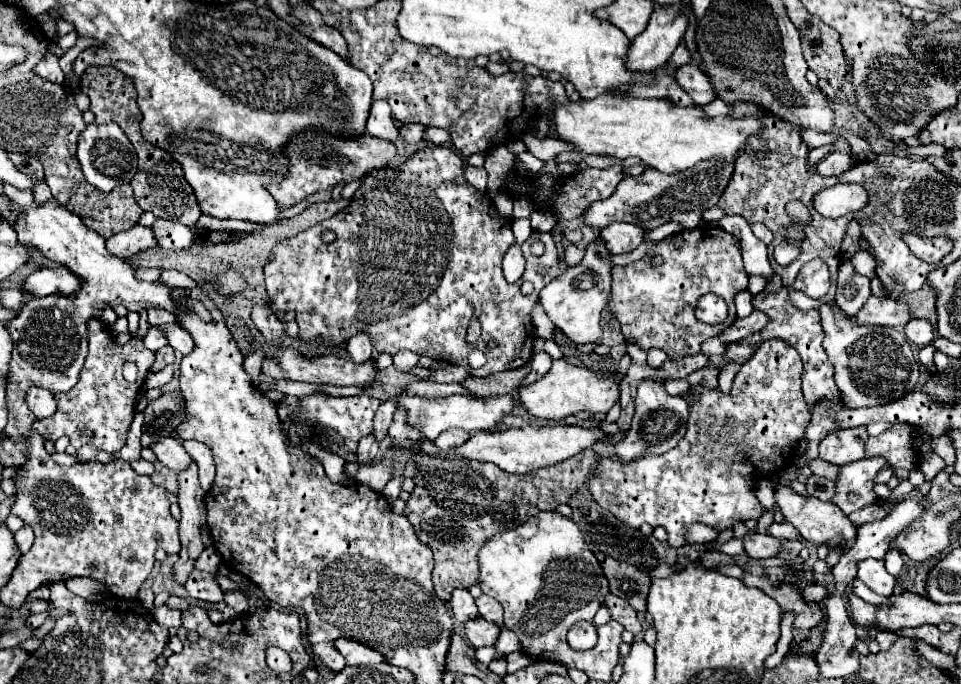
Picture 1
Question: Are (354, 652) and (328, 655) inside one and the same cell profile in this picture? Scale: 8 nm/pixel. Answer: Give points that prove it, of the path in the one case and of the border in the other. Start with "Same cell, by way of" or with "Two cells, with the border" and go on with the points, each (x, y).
Two cells, with the border (334, 642), (335, 649), (338, 649), (339, 653), (342, 653), (342, 656), (345, 658), (346, 665)

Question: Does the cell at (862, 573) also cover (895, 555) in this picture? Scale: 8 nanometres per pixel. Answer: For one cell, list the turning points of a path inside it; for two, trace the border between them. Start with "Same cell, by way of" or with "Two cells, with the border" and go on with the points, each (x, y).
Two cells, with the border (884, 560), (885, 567), (888, 573), (896, 577)

